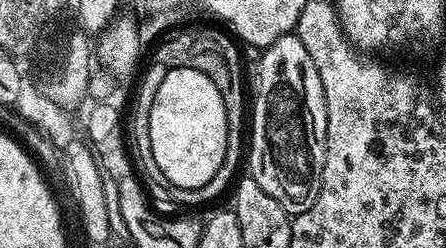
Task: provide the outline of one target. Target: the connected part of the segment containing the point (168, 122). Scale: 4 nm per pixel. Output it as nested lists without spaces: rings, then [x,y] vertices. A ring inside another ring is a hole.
[[[186,67],[168,68],[166,77],[156,90],[149,114],[149,136],[151,137],[151,153],[155,157],[155,165],[167,177],[170,185],[179,185],[179,189],[199,189],[206,185],[219,173],[227,153],[227,109],[223,109],[223,97],[218,83],[211,81],[207,73],[199,73],[199,69]]]

